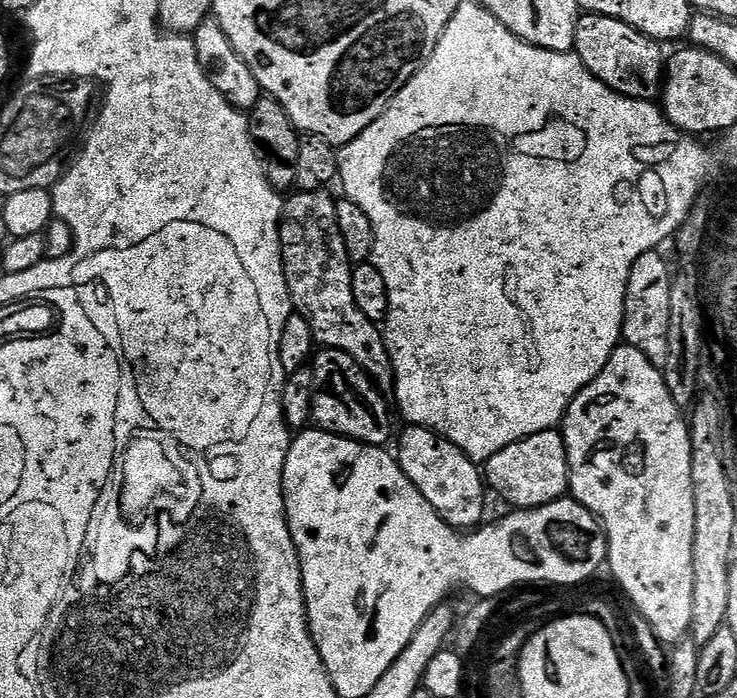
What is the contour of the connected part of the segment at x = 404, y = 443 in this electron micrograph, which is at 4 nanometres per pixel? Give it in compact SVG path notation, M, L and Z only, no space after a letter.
M415 426L405 427L400 436L400 449L395 449L394 455L400 461L400 469L418 486L418 494L434 506L434 510L451 528L457 530L472 530L485 519L484 492L486 481L481 469L454 442L442 438L428 428Z

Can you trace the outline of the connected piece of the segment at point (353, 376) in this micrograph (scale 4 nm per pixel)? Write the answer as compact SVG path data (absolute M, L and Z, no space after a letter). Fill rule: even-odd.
M320 348L315 353L311 372L315 376L315 396L311 423L323 432L345 436L363 444L387 445L392 436L392 416L388 413L385 393L376 387L371 376L342 350Z

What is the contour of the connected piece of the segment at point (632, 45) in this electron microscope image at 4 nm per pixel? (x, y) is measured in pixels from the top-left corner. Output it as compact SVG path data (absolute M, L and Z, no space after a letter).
M581 15L574 30L574 51L586 70L607 88L631 100L655 101L661 95L666 75L666 52L660 48L663 47L646 34L609 16Z

